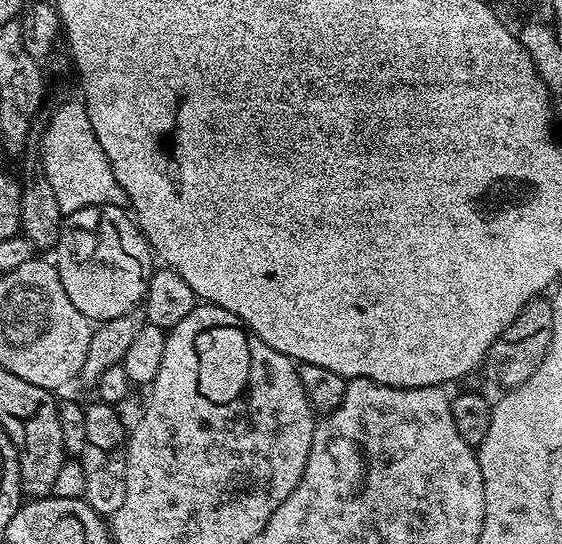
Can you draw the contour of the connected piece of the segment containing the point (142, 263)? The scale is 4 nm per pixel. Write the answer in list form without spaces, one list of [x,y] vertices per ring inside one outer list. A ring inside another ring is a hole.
[[[89,206],[65,215],[57,252],[60,284],[91,323],[115,320],[143,305],[156,258],[137,221],[123,207]]]

